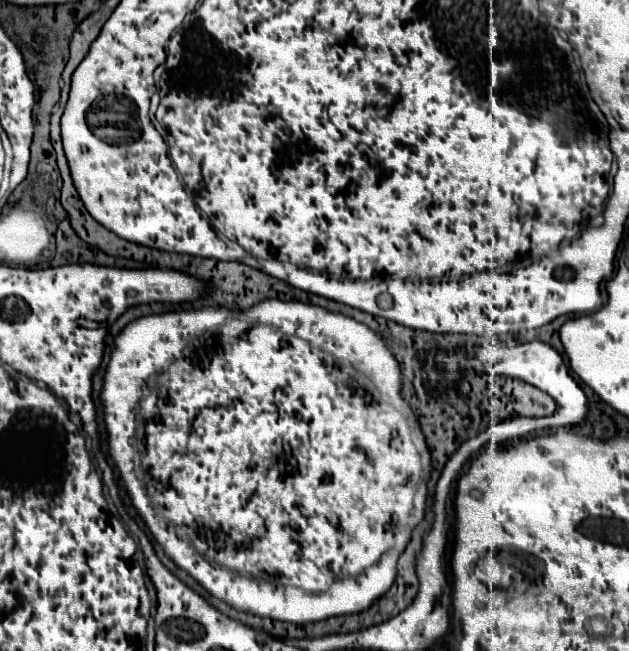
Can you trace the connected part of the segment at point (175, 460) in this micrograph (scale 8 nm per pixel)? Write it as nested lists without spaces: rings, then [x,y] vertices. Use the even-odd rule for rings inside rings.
[[[268,298],[268,300],[262,300],[262,302],[258,302],[258,304],[256,304],[256,306],[252,306],[252,308],[248,308],[248,312],[244,312],[244,316],[252,316],[252,320],[260,320],[260,324],[248,324],[248,320],[240,320],[240,318],[238,318],[238,316],[232,316],[232,320],[228,320],[228,308],[212,308],[212,306],[206,306],[206,308],[184,308],[184,310],[180,310],[180,312],[164,312],[164,314],[150,314],[150,316],[142,316],[142,318],[136,318],[136,320],[132,320],[132,322],[128,322],[128,324],[126,324],[126,326],[124,326],[124,328],[122,328],[122,332],[120,332],[120,334],[118,334],[118,336],[116,336],[116,338],[114,338],[114,346],[112,346],[112,352],[110,352],[110,362],[108,362],[108,366],[106,366],[106,374],[104,374],[104,384],[102,384],[102,392],[100,392],[100,400],[102,400],[102,406],[104,406],[104,424],[106,424],[106,430],[108,430],[108,448],[110,448],[110,456],[112,456],[112,460],[114,460],[114,462],[116,462],[116,466],[118,466],[118,472],[120,472],[120,478],[122,478],[122,482],[124,482],[124,486],[126,486],[126,490],[128,490],[128,496],[130,496],[130,500],[132,500],[132,506],[134,506],[134,508],[136,508],[136,512],[138,512],[138,514],[140,514],[140,516],[142,516],[142,518],[144,518],[144,522],[146,522],[146,526],[148,526],[148,530],[150,530],[150,532],[152,532],[152,536],[154,536],[154,538],[156,538],[156,542],[158,542],[158,544],[160,544],[160,546],[162,546],[162,548],[164,548],[164,552],[166,552],[166,556],[168,556],[168,558],[170,558],[170,560],[172,560],[172,562],[174,562],[174,564],[176,564],[176,566],[180,566],[180,568],[182,568],[182,570],[186,570],[186,572],[188,572],[188,574],[190,574],[190,576],[192,576],[192,578],[194,578],[194,580],[196,580],[196,582],[198,582],[198,584],[200,584],[200,586],[204,586],[204,588],[206,588],[206,590],[208,590],[208,592],[210,592],[210,594],[212,594],[212,596],[214,596],[214,598],[218,598],[218,600],[222,600],[222,602],[226,602],[226,604],[228,604],[228,606],[232,606],[232,608],[234,608],[234,610],[240,610],[240,612],[248,612],[248,614],[254,614],[254,616],[260,616],[260,618],[272,618],[272,620],[280,620],[280,622],[292,622],[292,624],[312,624],[312,622],[320,622],[320,620],[328,620],[328,618],[334,618],[334,616],[344,616],[344,614],[358,614],[358,612],[364,612],[364,610],[368,610],[368,608],[370,608],[370,606],[372,606],[372,604],[374,604],[374,602],[378,602],[378,600],[380,600],[380,598],[382,598],[382,596],[384,596],[384,594],[386,594],[386,592],[388,592],[388,590],[390,590],[390,588],[392,588],[392,584],[394,584],[394,580],[396,580],[396,576],[398,576],[398,574],[396,574],[396,570],[398,570],[398,558],[400,558],[400,554],[402,554],[402,552],[404,552],[404,550],[406,550],[406,546],[408,546],[408,542],[410,542],[410,534],[412,534],[412,530],[414,530],[414,528],[416,528],[416,526],[418,526],[418,524],[420,524],[420,522],[422,522],[422,520],[424,520],[424,510],[426,510],[426,496],[428,496],[428,486],[426,486],[426,484],[428,484],[428,482],[426,482],[426,480],[425,480],[425,479],[426,479],[426,477],[428,477],[428,476],[429,476],[429,479],[430,479],[430,474],[431,474],[431,463],[423,463],[423,458],[420,458],[420,454],[418,454],[418,450],[428,450],[428,446],[426,446],[426,442],[424,442],[424,440],[420,440],[420,438],[424,438],[424,432],[422,432],[422,426],[420,426],[420,422],[418,422],[418,418],[416,418],[416,416],[414,416],[414,412],[412,412],[412,410],[410,410],[410,404],[408,404],[408,402],[404,402],[404,398],[402,398],[402,368],[400,368],[400,362],[398,362],[398,360],[396,360],[396,356],[394,356],[394,354],[392,354],[392,350],[390,350],[390,346],[388,346],[388,344],[386,344],[386,340],[382,340],[382,338],[380,338],[380,336],[379,336],[379,335],[378,335],[378,334],[377,334],[377,333],[376,333],[376,332],[375,332],[375,331],[373,331],[373,330],[371,330],[371,329],[370,329],[370,328],[368,328],[368,327],[367,327],[367,326],[366,326],[366,325],[364,325],[364,324],[362,324],[362,323],[359,323],[359,322],[357,322],[357,321],[356,321],[356,320],[354,320],[354,318],[350,318],[350,316],[344,316],[344,314],[340,314],[340,312],[330,312],[330,310],[326,310],[326,308],[320,308],[320,306],[312,306],[312,304],[300,304],[300,302],[284,302],[284,300],[276,300],[276,298]],[[368,335],[369,335],[369,339],[374,339],[374,342],[372,342],[372,346],[356,346],[356,340],[360,340],[360,336],[368,336]],[[174,346],[182,346],[182,348],[184,348],[184,352],[182,352],[182,356],[180,356],[180,358],[174,358]],[[318,348],[324,348],[324,350],[328,350],[328,352],[332,352],[332,354],[334,354],[334,356],[352,356],[352,352],[356,352],[356,368],[360,368],[360,372],[364,372],[364,376],[368,376],[368,380],[372,380],[372,384],[376,384],[376,388],[380,388],[380,392],[382,392],[382,394],[384,394],[384,396],[386,396],[386,400],[388,400],[388,402],[392,402],[392,404],[396,404],[396,408],[400,408],[400,410],[404,410],[404,412],[406,412],[406,414],[408,414],[408,418],[410,418],[410,420],[406,420],[406,416],[404,416],[404,414],[402,414],[402,412],[398,412],[398,410],[396,410],[396,408],[394,408],[394,406],[392,406],[392,404],[388,404],[388,402],[382,402],[382,400],[380,400],[380,396],[376,396],[376,394],[374,394],[374,390],[376,390],[376,388],[366,388],[366,380],[364,380],[364,378],[362,378],[362,376],[360,376],[360,374],[358,374],[358,370],[356,370],[356,368],[352,368],[352,366],[350,366],[350,364],[346,364],[346,362],[342,362],[342,366],[336,366],[336,362],[338,362],[338,358],[332,358],[332,360],[330,360],[330,358],[328,358],[328,356],[324,356],[324,352],[322,352],[322,350],[318,350]],[[148,378],[156,378],[156,380],[154,380],[154,384],[152,384],[152,386],[150,386],[150,388],[148,388],[148,394],[144,394],[144,393],[145,393],[145,390],[146,390],[146,386],[147,386],[147,385],[146,385],[146,380],[148,380]],[[408,422],[410,422],[410,424],[412,424],[412,438],[418,438],[418,450],[416,450],[416,446],[414,446],[414,442],[412,442],[412,438],[410,438],[410,426],[408,426]],[[411,512],[412,512],[412,520],[410,520],[410,522],[408,522],[408,530],[402,530],[402,532],[396,532],[396,548],[393,548],[393,547],[394,547],[394,545],[395,545],[395,539],[393,539],[393,524],[396,524],[396,523],[399,523],[399,522],[402,522],[402,523],[406,523],[406,522],[407,522],[407,521],[408,521],[408,518],[409,518],[409,516],[410,516],[410,514],[411,514]]]

